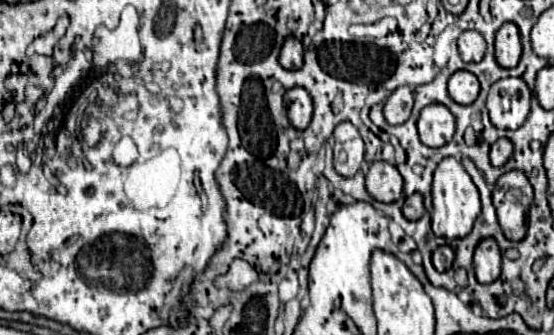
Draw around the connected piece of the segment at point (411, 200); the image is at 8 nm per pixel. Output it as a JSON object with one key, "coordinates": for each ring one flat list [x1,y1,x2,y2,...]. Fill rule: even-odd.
{"coordinates":[[412,194,404,200,402,212,408,220,418,220,424,214,424,202,422,202,422,194]]}

